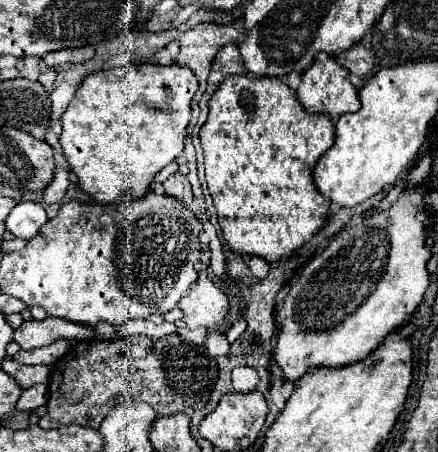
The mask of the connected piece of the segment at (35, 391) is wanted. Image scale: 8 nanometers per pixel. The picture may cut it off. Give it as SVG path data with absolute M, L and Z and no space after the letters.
M46 384L35 385L23 391L17 402L17 409L33 411L37 407L45 405L48 399L48 386Z

